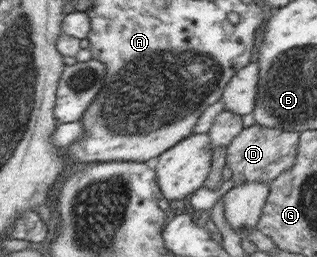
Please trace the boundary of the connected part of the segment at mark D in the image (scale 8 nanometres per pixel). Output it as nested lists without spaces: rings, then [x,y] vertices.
[[[253,124],[238,132],[225,149],[226,177],[231,177],[234,187],[246,181],[260,181],[269,185],[280,173],[292,168],[299,146],[298,132],[284,132],[274,128],[265,128]]]

